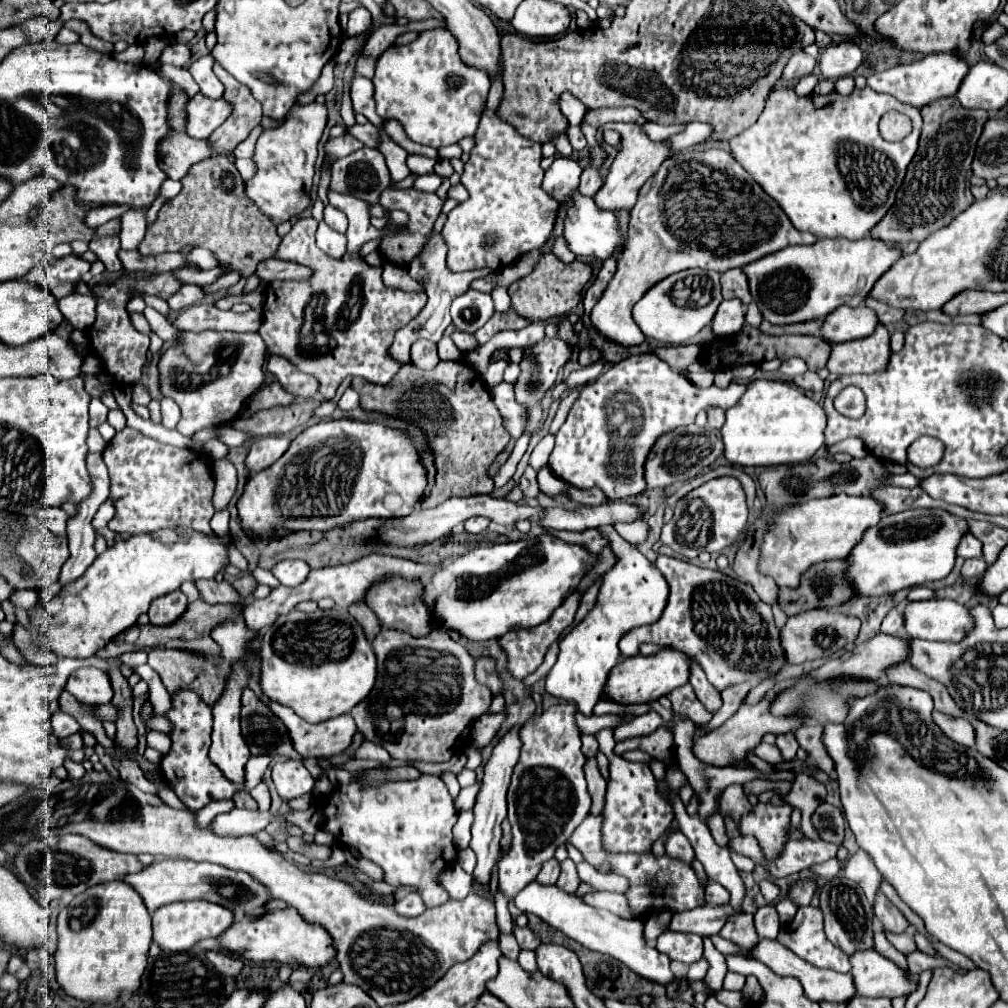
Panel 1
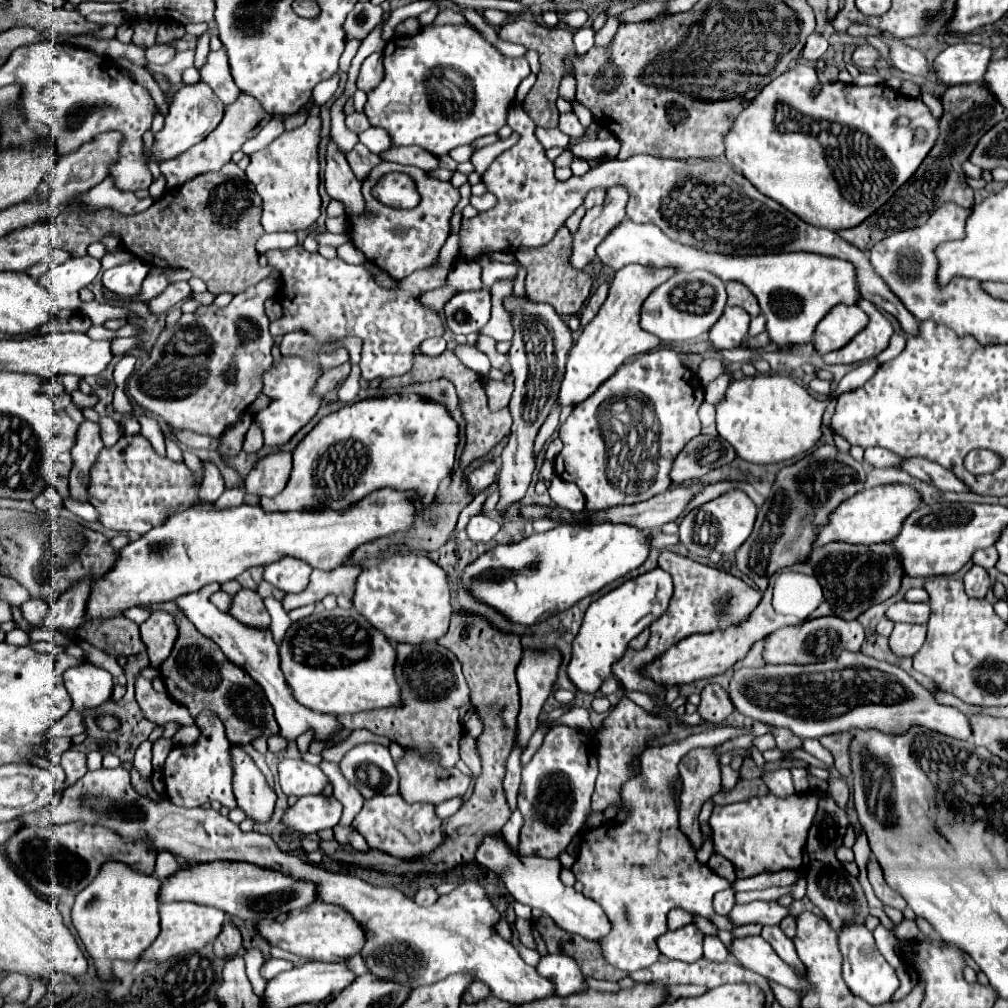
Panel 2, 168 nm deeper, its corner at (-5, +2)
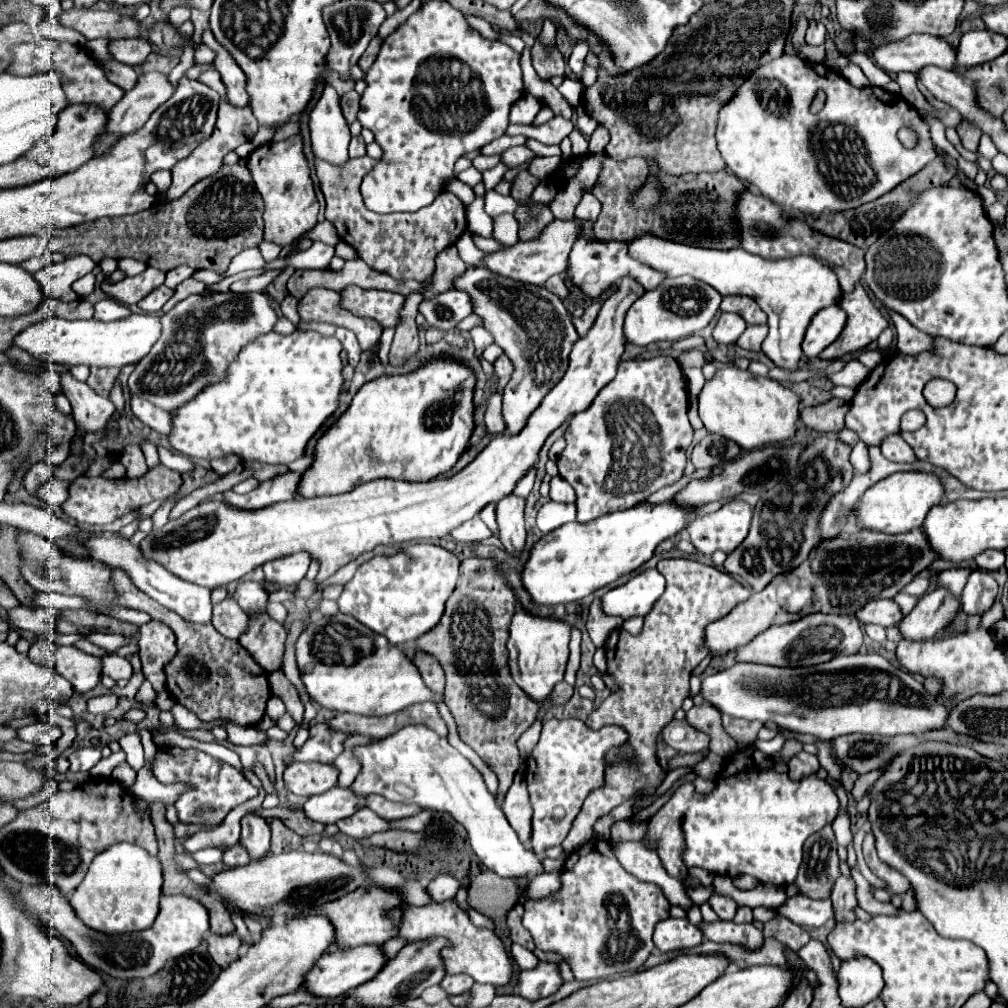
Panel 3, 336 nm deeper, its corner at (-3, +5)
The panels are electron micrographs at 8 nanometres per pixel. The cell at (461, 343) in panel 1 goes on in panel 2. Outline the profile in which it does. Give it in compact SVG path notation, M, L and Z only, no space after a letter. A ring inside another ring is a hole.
M478 335L476 347L478 347L480 351L484 351L484 353L488 355L493 368L498 367L499 369L499 367L502 367L507 361L507 357L505 357L505 355L500 354L498 353L498 351L496 351L496 341L494 341L492 337L488 337L488 335Z

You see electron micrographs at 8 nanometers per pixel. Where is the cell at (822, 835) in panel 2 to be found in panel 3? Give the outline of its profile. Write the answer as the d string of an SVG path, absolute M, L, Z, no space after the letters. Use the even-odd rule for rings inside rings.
M822 828L804 842L804 862L800 866L796 884L804 896L828 896L832 880L840 876L836 840L832 828Z

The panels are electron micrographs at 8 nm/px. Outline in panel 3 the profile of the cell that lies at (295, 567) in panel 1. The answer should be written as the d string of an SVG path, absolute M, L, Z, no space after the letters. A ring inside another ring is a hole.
M294 552L294 554L282 556L282 558L270 560L262 568L264 568L268 582L278 582L282 586L298 584L306 576L310 560L312 560L312 556L308 552Z

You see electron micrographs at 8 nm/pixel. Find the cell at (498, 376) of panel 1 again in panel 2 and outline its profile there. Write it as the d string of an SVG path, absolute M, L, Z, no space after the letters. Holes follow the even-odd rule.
M484 379L484 389L488 395L488 403L492 411L498 411L510 403L512 397L512 383L508 381L494 381L494 379Z

